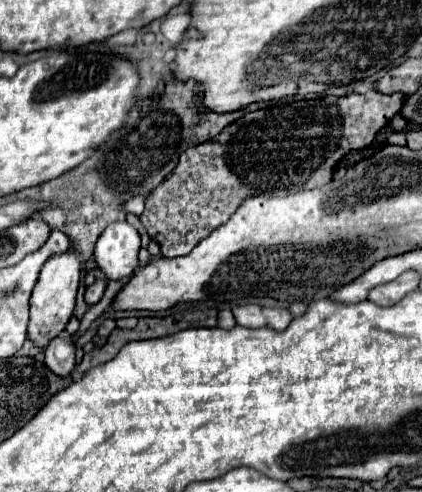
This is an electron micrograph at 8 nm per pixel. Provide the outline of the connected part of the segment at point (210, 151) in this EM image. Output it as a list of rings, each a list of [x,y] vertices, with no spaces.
[[[374,89],[366,93],[352,93],[346,97],[316,97],[302,99],[296,103],[282,103],[268,109],[246,113],[242,119],[234,121],[222,133],[212,137],[210,141],[186,149],[182,153],[174,173],[158,185],[146,197],[146,209],[140,215],[148,235],[160,243],[162,257],[178,257],[188,255],[206,235],[210,235],[216,227],[224,225],[236,207],[252,195],[290,195],[304,189],[322,187],[332,179],[334,165],[352,149],[368,147],[378,131],[400,111],[404,103],[404,93],[382,95]]]

